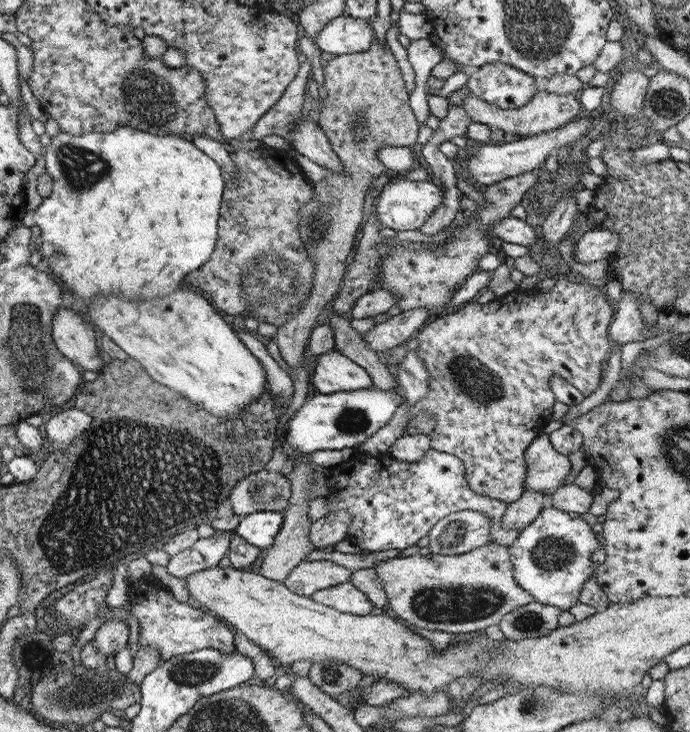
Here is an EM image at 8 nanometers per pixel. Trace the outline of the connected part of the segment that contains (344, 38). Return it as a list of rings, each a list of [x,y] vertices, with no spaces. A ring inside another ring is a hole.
[[[344,14],[330,20],[319,31],[315,42],[325,56],[336,56],[364,53],[375,38],[375,31],[366,20]]]

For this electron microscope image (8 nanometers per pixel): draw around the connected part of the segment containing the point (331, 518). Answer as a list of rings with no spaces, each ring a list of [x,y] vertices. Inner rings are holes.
[[[345,511],[330,513],[310,525],[309,540],[314,549],[335,547],[340,541],[348,539],[347,529],[351,517]]]

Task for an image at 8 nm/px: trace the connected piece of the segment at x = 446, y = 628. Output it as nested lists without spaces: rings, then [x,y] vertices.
[[[488,543],[471,552],[443,556],[430,554],[392,558],[375,564],[372,569],[380,577],[387,592],[387,605],[411,624],[412,628],[440,632],[478,632],[498,625],[506,614],[520,606],[536,602],[514,579],[509,548]]]

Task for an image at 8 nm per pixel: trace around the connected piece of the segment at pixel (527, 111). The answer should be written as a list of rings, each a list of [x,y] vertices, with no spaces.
[[[541,86],[541,89],[532,97],[528,104],[514,110],[502,110],[495,104],[486,102],[476,95],[468,94],[462,100],[463,109],[468,113],[471,122],[477,122],[490,127],[492,130],[500,129],[505,134],[532,136],[547,131],[560,129],[561,126],[578,117],[580,110],[583,110],[578,99],[578,94],[560,95],[548,92]]]

